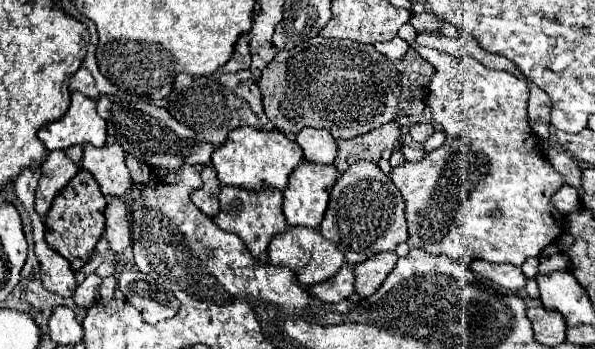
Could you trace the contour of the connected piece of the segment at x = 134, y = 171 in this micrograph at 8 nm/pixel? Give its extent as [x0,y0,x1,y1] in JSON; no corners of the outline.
[125,154,149,184]

